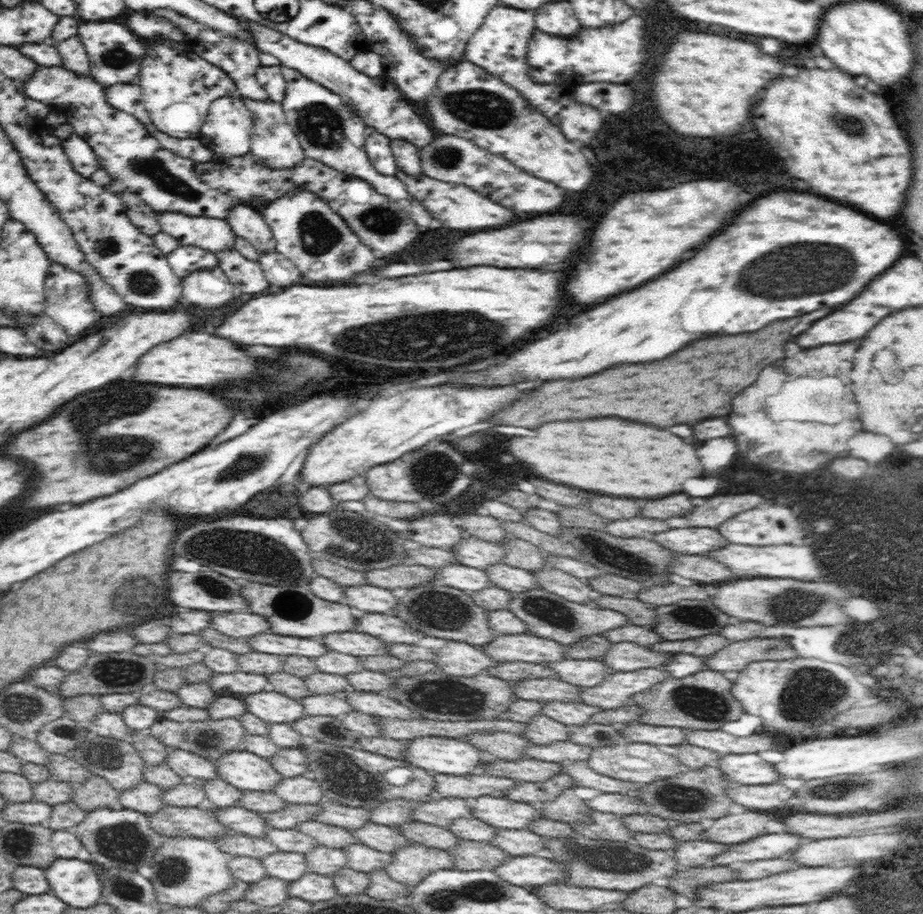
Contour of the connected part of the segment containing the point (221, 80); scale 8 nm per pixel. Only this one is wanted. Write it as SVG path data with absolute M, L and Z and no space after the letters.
M145 40L148 50L142 58L138 85L142 104L160 132L174 138L196 138L206 122L211 102L217 98L237 94L237 86L225 70L206 62L192 48L176 42Z

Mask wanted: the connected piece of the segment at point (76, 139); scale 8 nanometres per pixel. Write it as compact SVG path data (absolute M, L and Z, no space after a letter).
M75 132L68 140L62 141L60 146L77 174L90 179L100 168L92 148Z

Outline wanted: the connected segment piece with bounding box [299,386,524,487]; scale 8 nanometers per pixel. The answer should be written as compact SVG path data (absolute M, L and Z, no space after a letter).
M416 386L388 398L378 398L370 402L366 410L352 416L348 422L336 426L336 430L328 432L328 436L323 436L309 448L299 472L300 483L326 487L363 476L364 472L374 466L394 462L406 452L422 448L428 440L490 418L492 412L516 400L522 392L524 390L518 390L516 386L468 390L452 386Z

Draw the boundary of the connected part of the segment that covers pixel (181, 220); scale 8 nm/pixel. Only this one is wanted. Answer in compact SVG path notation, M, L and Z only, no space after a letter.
M158 214L158 222L162 230L180 240L182 246L198 246L210 252L235 249L237 234L224 220L190 218L184 214Z

